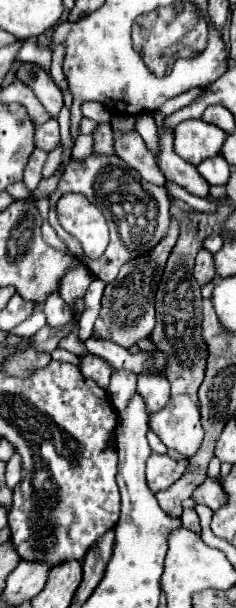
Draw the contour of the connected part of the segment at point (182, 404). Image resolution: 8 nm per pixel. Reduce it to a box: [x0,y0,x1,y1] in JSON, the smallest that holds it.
[150,395,204,457]

